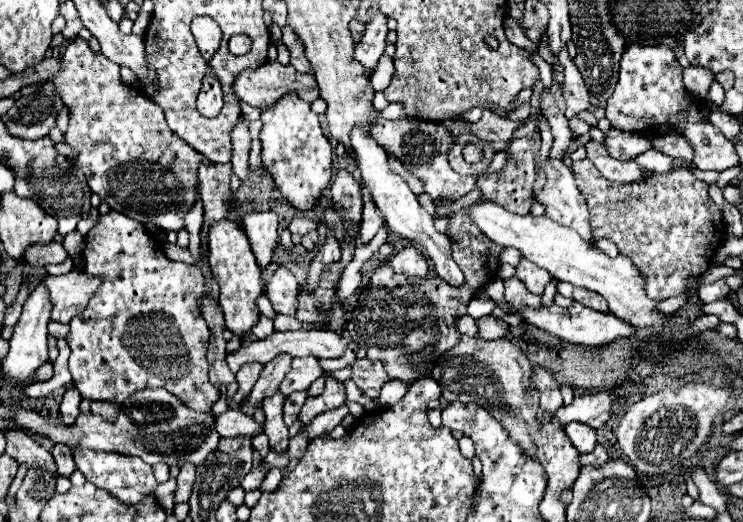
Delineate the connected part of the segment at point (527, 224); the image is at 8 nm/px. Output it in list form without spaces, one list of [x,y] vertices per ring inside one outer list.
[[[476,200],[474,204],[464,206],[462,212],[466,212],[470,216],[472,224],[476,224],[480,228],[480,232],[484,232],[484,236],[488,236],[492,242],[496,242],[500,246],[518,248],[524,258],[546,268],[552,274],[552,278],[566,280],[580,288],[588,288],[588,290],[602,294],[610,306],[610,312],[616,318],[620,318],[636,328],[652,326],[656,332],[660,332],[666,316],[654,310],[656,300],[650,300],[646,296],[640,274],[634,268],[630,258],[626,258],[626,256],[610,258],[596,246],[586,244],[578,236],[576,230],[560,226],[554,220],[550,220],[548,216],[532,216],[532,214],[520,216],[520,214],[514,214],[490,200]]]

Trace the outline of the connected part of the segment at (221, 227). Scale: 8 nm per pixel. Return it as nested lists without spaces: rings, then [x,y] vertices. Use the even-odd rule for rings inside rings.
[[[222,218],[214,220],[208,228],[208,264],[220,284],[220,308],[224,310],[226,328],[234,334],[244,336],[250,328],[258,322],[258,308],[256,298],[262,294],[260,282],[260,268],[250,252],[250,244],[246,240],[244,228],[238,226],[234,220]]]

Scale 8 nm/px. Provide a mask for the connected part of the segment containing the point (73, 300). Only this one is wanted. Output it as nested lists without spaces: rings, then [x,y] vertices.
[[[76,268],[62,276],[44,276],[42,286],[46,286],[46,290],[50,292],[52,304],[50,320],[68,324],[70,318],[74,318],[86,308],[98,284],[98,278],[88,278],[84,272]]]

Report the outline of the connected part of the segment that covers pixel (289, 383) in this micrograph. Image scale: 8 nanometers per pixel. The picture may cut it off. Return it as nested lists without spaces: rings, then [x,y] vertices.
[[[306,356],[306,358],[294,358],[292,360],[292,370],[286,374],[286,380],[278,386],[280,392],[290,396],[292,392],[302,392],[306,390],[316,378],[322,376],[322,366],[316,356]]]

